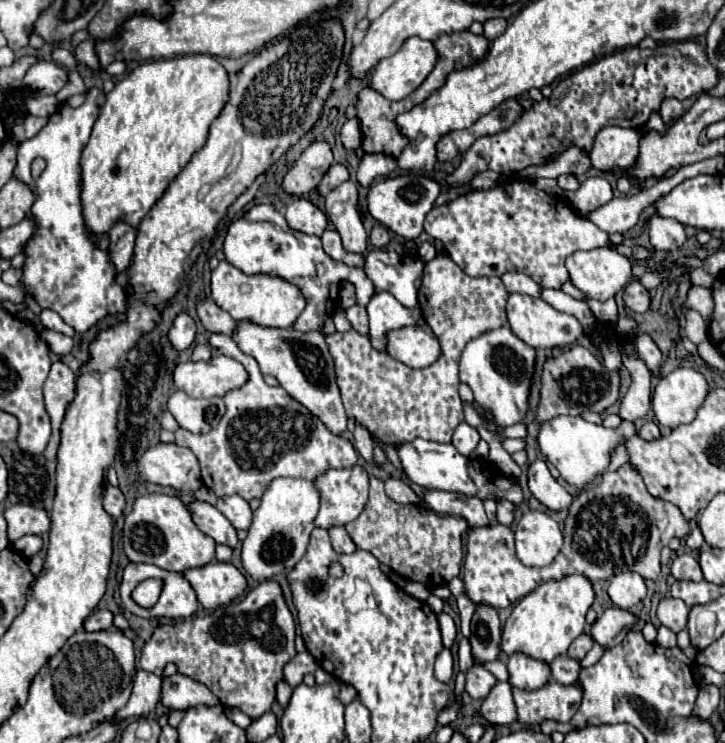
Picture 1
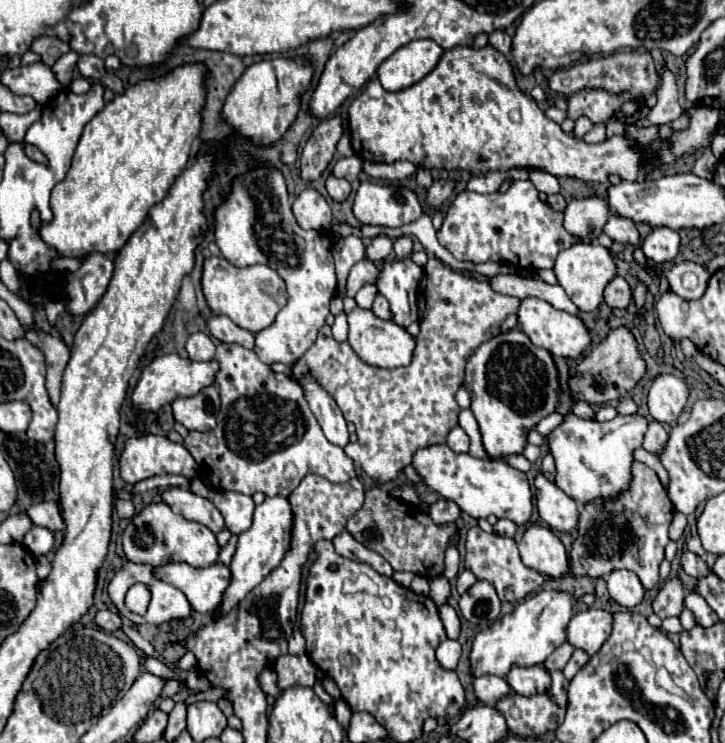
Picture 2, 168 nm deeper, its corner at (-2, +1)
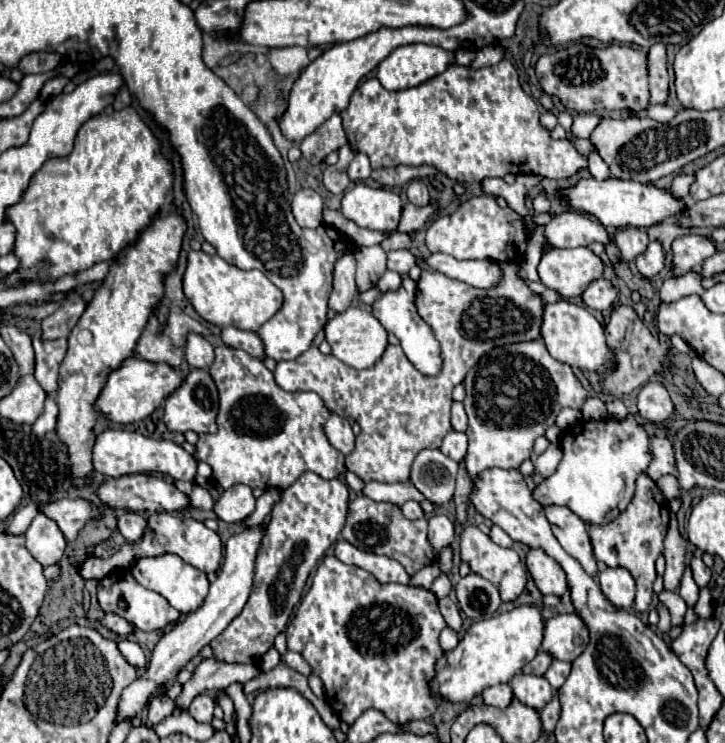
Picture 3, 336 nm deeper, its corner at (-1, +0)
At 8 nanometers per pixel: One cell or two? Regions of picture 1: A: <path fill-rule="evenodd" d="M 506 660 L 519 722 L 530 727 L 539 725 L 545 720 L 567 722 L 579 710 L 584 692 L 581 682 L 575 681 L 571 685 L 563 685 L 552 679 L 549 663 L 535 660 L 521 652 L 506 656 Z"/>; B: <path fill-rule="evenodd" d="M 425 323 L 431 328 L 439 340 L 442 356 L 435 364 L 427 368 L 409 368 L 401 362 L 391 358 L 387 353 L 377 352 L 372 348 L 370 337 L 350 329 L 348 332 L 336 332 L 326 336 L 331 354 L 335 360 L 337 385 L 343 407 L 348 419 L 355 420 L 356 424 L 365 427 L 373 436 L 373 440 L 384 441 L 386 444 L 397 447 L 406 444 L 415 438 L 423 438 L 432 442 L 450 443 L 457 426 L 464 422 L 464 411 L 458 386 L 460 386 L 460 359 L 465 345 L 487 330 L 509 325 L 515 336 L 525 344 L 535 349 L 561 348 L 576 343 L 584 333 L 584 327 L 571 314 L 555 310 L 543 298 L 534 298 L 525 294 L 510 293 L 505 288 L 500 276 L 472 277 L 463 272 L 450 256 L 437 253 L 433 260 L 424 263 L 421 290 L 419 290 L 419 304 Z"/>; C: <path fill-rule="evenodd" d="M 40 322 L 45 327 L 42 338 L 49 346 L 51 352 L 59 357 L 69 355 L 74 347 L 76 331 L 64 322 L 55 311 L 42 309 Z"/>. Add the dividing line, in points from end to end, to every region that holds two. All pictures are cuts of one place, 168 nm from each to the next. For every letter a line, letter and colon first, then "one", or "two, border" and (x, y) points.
A: two, border (552, 679), (537, 689), (512, 687)
B: two, border (510, 293), (505, 303), (506, 323)
C: two, border (45, 329), (58, 331), (69, 335), (73, 339)

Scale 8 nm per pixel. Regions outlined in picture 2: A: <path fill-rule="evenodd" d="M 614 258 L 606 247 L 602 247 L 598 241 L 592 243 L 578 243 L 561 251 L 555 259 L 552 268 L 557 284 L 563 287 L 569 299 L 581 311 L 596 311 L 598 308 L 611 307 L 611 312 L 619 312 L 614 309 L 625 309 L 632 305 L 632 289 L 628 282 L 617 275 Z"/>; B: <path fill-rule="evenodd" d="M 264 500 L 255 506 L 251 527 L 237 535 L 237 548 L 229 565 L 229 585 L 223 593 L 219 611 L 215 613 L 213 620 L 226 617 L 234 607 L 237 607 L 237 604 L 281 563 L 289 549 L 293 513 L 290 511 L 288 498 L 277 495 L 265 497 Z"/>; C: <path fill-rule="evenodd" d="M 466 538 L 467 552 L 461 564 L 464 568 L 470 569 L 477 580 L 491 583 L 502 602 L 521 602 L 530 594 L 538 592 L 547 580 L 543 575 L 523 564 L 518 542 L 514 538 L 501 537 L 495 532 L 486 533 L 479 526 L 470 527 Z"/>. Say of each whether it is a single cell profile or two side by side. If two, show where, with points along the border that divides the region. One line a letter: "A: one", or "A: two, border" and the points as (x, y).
A: two, border (616, 274), (602, 290), (604, 304)
B: one
C: one

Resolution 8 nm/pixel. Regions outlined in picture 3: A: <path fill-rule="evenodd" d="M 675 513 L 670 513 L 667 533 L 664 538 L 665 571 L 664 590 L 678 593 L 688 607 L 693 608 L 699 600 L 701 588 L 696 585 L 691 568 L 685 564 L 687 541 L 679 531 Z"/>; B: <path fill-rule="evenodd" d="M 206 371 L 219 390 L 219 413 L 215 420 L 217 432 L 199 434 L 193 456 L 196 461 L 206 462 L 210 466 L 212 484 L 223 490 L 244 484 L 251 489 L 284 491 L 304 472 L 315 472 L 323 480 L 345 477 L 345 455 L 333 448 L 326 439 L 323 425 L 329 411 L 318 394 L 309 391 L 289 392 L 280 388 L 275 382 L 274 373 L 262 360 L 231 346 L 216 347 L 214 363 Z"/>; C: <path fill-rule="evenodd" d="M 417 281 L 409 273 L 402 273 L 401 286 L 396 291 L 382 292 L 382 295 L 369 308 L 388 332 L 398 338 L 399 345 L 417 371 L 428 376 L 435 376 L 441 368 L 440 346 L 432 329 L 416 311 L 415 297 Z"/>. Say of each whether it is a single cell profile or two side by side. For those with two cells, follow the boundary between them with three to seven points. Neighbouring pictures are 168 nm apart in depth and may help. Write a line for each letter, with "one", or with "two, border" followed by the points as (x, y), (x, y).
A: two, border (687, 566), (680, 576), (677, 592)
B: one
C: one

